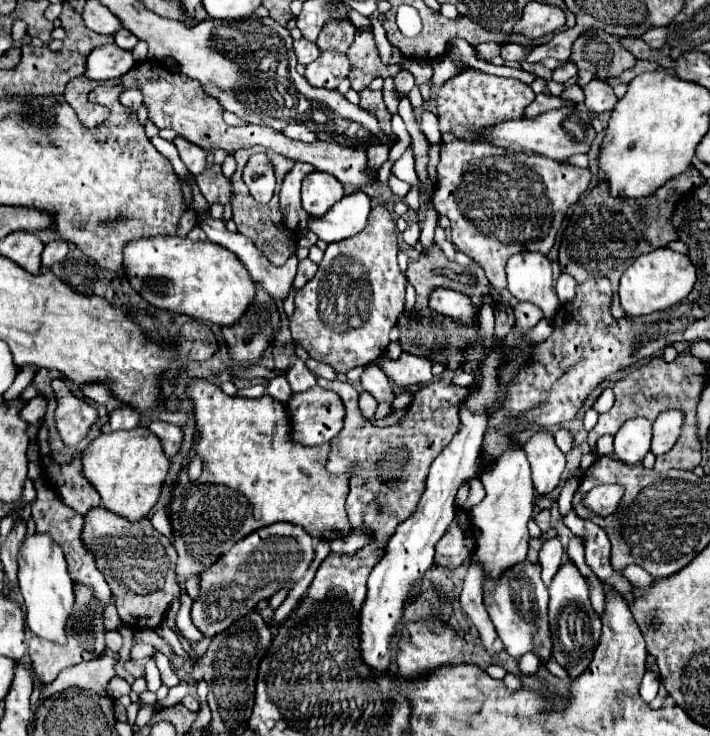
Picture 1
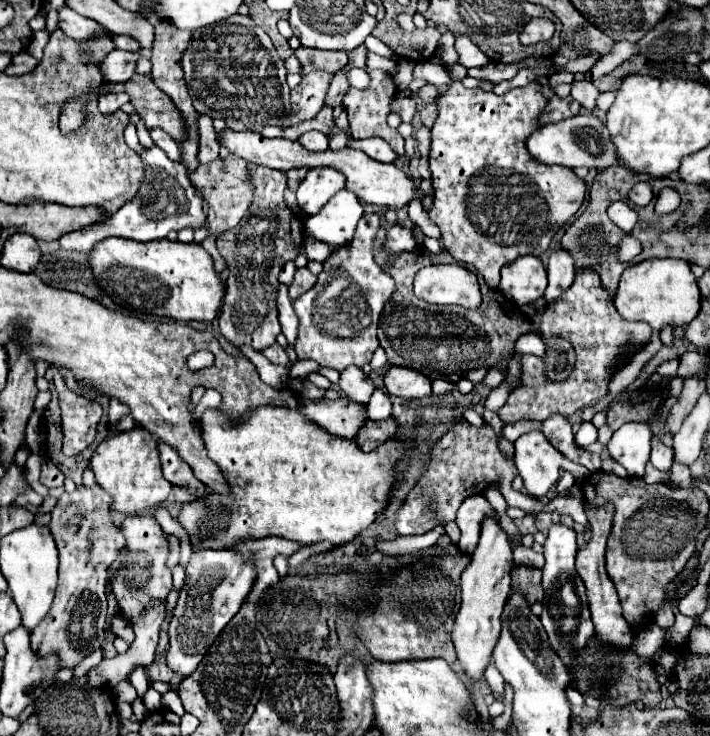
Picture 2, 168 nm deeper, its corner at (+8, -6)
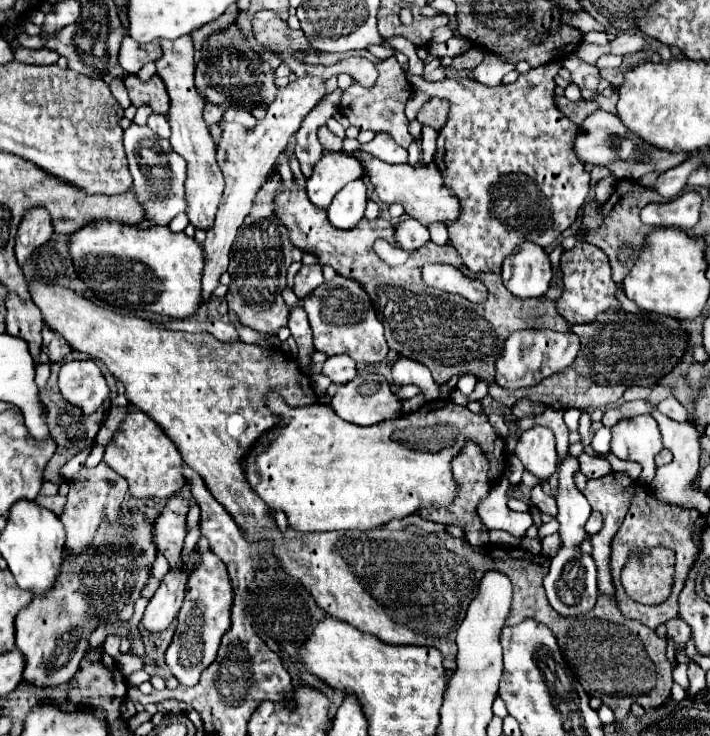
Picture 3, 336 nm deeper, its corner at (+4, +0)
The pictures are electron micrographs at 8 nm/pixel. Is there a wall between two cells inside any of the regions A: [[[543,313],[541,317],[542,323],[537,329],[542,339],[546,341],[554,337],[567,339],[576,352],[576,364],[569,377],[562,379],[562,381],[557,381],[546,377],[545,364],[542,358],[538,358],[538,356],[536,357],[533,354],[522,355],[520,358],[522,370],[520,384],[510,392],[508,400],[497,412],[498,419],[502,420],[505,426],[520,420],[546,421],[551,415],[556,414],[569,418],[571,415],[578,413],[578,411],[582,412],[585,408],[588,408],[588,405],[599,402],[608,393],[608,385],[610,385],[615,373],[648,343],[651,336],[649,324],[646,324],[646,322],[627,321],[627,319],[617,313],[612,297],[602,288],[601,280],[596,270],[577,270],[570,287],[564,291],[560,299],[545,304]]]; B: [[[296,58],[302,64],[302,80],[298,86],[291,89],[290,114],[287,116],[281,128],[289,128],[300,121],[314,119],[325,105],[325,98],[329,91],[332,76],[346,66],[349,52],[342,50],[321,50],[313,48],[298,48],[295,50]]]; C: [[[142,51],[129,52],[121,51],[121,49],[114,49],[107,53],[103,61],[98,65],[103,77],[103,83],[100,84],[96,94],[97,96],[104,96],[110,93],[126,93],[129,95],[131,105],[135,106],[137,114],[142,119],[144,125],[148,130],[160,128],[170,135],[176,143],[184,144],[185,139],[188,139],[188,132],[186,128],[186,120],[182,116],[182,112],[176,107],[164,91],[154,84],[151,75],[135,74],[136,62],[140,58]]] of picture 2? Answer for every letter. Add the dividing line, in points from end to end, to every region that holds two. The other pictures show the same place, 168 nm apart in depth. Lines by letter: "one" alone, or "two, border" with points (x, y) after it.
A: one
B: two, border (302, 74), (314, 69), (324, 69), (332, 75)
C: two, border (135, 74), (124, 81), (115, 83), (103, 82)

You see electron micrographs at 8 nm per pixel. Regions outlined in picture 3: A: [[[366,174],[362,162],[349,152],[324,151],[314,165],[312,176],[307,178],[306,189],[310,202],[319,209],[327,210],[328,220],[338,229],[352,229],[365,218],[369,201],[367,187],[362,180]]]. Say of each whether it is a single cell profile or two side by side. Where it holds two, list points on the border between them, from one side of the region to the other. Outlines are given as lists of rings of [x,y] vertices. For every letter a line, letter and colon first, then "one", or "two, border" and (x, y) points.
A: two, border (361, 178), (356, 178), (346, 183), (335, 194), (326, 207), (327, 209)

